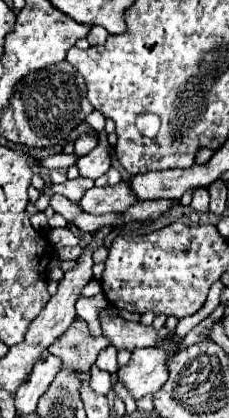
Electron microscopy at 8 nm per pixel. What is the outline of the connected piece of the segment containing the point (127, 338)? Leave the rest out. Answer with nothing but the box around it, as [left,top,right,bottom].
[100,309,172,351]

